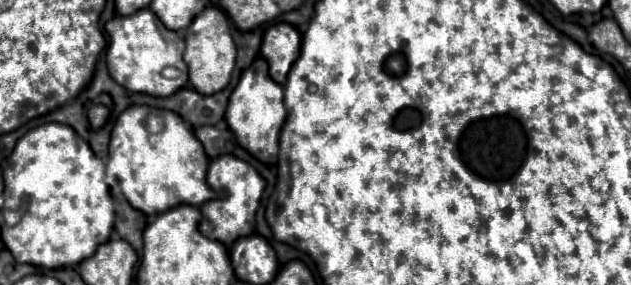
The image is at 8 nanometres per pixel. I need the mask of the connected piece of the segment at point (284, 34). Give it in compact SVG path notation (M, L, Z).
M276 22L266 30L260 54L266 58L274 82L286 82L288 70L300 54L300 38L300 32L286 22Z

